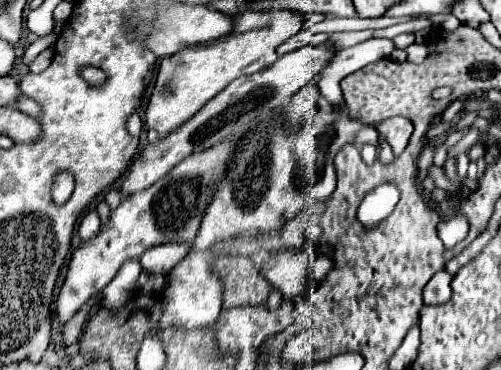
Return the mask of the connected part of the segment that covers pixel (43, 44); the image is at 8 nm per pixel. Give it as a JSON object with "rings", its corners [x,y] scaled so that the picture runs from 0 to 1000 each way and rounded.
{"rings":[[[102,86],[102,92],[94,92],[94,97],[82,97],[82,103],[74,103],[54,135],[50,135],[50,146],[46,146],[46,157],[42,157],[42,168],[50,168],[50,173],[58,173],[82,135],[90,135],[90,130],[98,130],[106,114],[114,108],[114,92],[110,86]]]}

